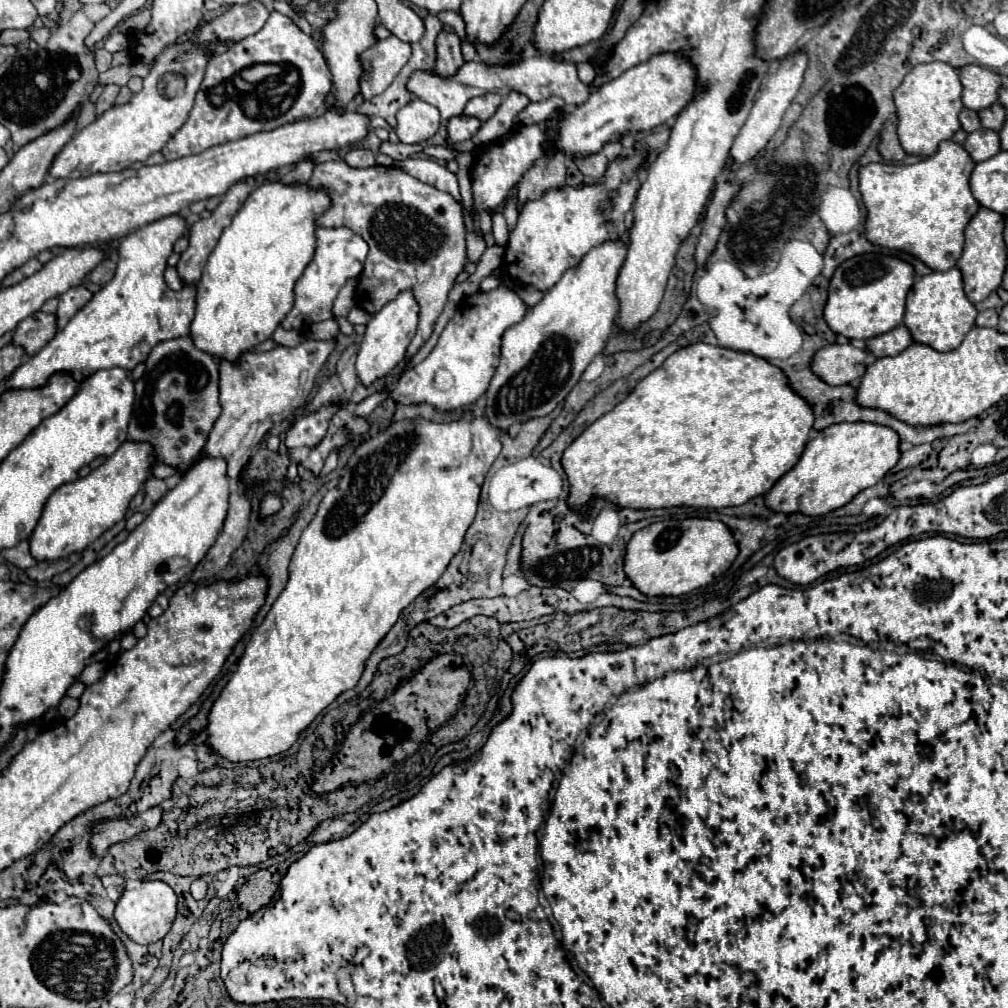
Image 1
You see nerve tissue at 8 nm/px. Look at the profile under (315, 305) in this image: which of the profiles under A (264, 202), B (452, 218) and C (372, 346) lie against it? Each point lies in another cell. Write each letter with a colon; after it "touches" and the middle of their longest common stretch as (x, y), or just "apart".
A: touches (300, 275)
B: touches (352, 231)
C: apart

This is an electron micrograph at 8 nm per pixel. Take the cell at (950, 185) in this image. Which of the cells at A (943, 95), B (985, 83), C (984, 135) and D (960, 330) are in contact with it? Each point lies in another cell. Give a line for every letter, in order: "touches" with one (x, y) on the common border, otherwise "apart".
A: touches (938, 147)
B: apart
C: touches (968, 153)
D: touches (945, 269)

